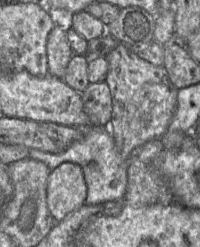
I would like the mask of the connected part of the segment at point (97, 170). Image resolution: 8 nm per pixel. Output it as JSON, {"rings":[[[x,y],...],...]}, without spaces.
{"rings":[[[109,126],[90,127],[83,130],[81,139],[73,142],[64,152],[52,154],[30,149],[28,158],[45,163],[52,171],[65,162],[81,166],[87,185],[86,205],[97,205],[123,198],[127,188],[127,160],[116,149]]]}

